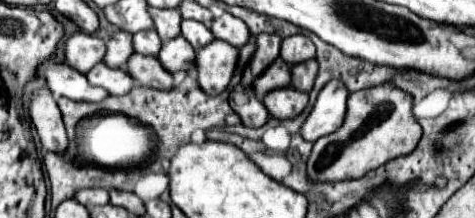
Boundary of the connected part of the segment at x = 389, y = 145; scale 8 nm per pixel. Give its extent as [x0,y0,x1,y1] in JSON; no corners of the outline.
[308,83,422,181]

